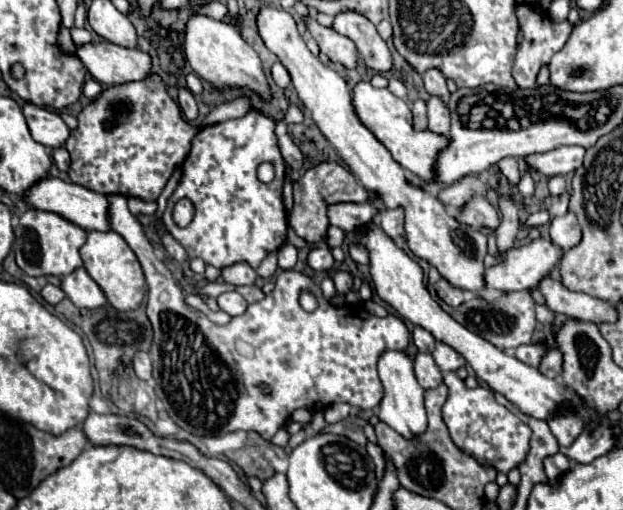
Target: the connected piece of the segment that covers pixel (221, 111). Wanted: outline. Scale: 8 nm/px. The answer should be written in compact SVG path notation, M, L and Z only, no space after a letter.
M237 97L235 101L223 103L215 109L209 111L209 115L199 123L199 127L207 127L207 125L215 125L227 119L235 119L235 117L243 117L249 111L249 99L247 97Z

